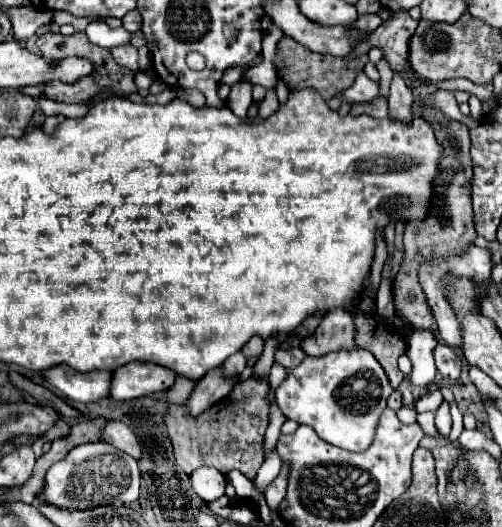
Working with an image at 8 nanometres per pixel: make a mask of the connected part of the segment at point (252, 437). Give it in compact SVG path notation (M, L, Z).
M252 375L250 379L240 381L226 399L208 407L198 417L192 417L184 405L170 405L164 419L176 465L186 475L192 475L198 467L204 465L216 467L224 475L232 469L238 469L252 481L264 461L264 433L268 427L266 391L268 377Z

